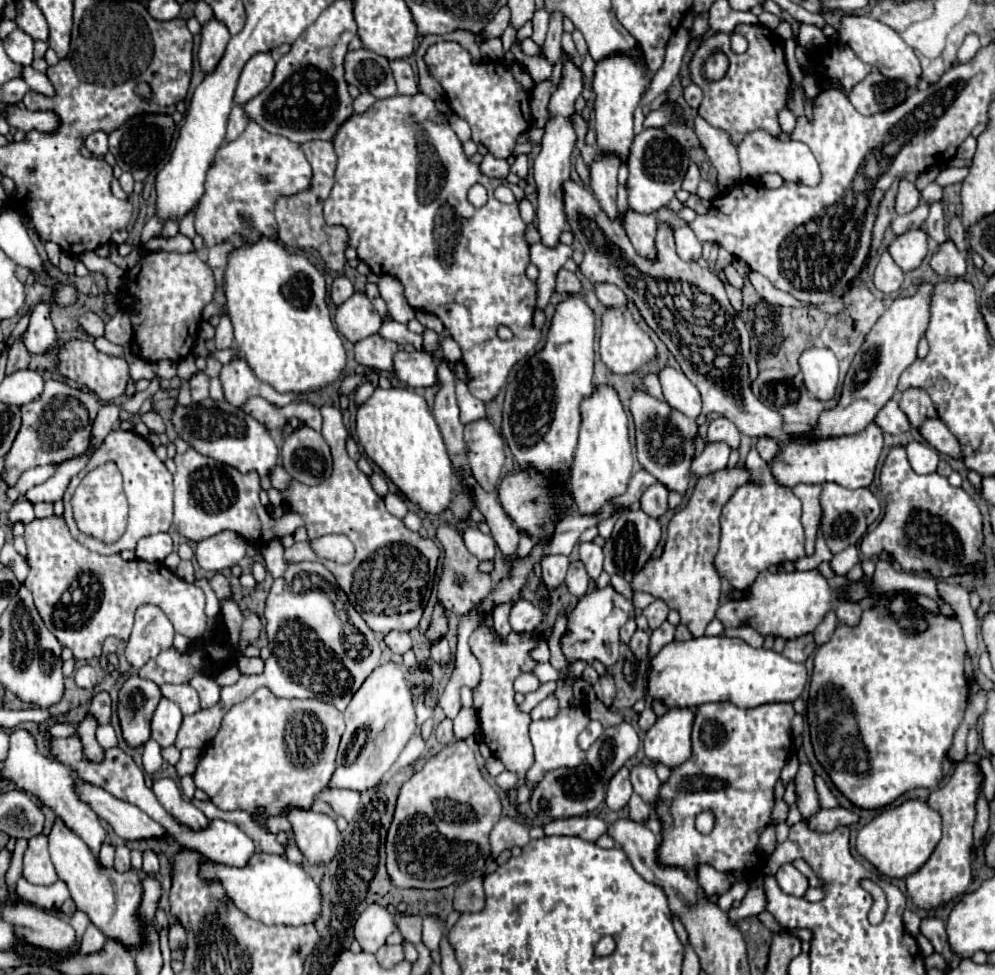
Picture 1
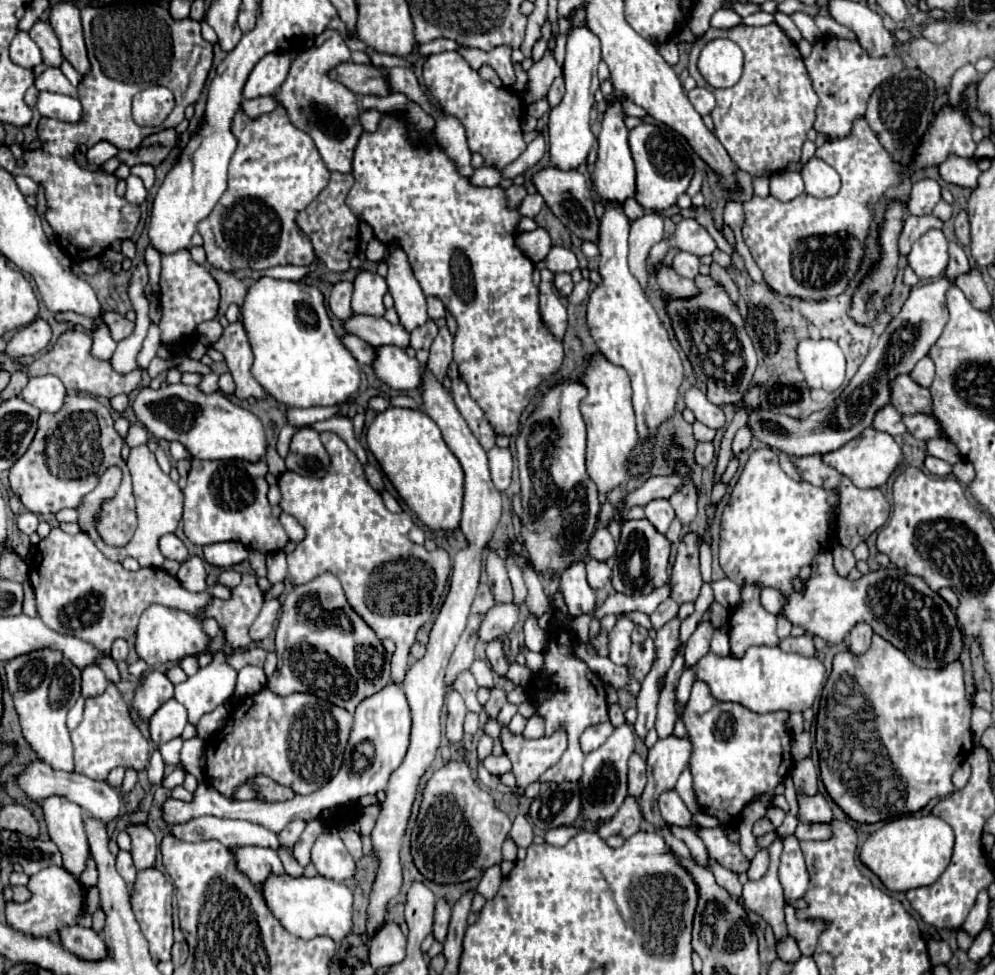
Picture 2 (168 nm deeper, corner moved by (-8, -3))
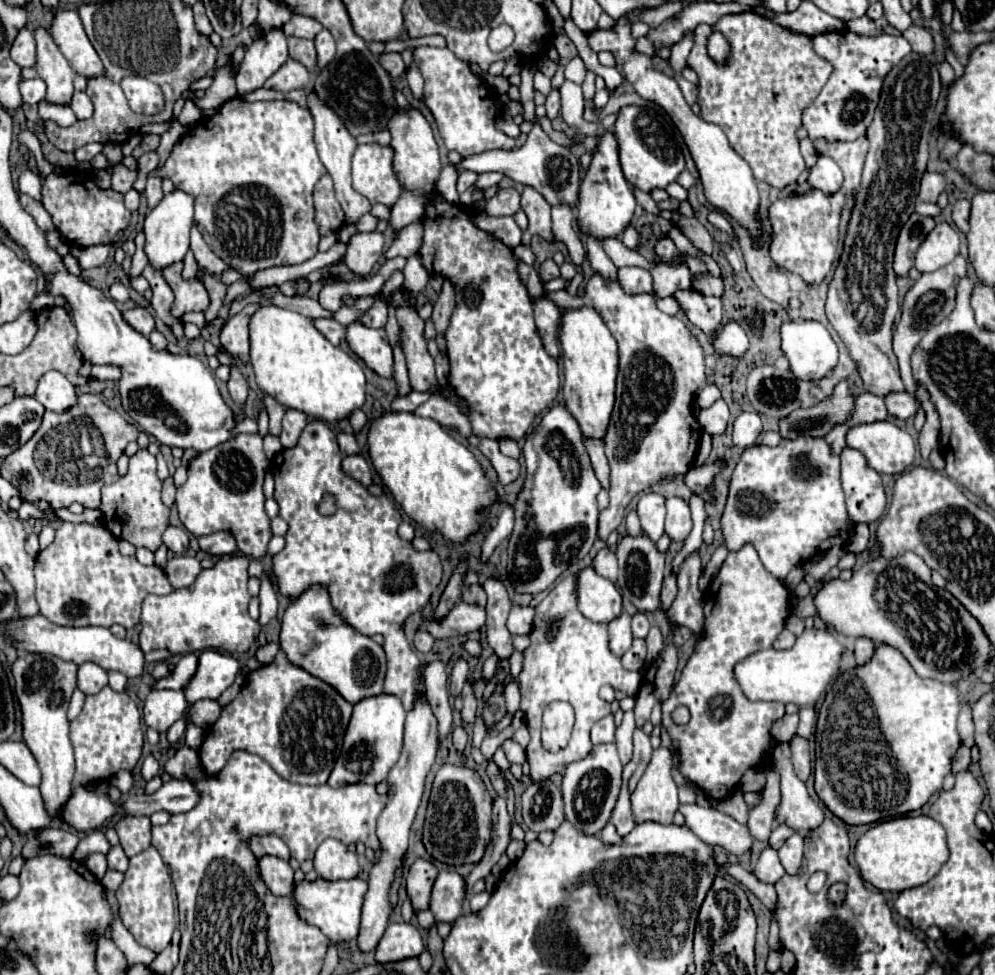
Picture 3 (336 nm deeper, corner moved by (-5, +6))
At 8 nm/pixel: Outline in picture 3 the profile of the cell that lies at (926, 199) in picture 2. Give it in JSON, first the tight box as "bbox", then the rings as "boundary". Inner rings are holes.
{"bbox":[919,172,945,202],"boundary":[[[925,172],[923,180],[921,180],[921,190],[919,190],[919,198],[923,202],[937,202],[939,194],[945,190],[945,178],[937,172]]]}

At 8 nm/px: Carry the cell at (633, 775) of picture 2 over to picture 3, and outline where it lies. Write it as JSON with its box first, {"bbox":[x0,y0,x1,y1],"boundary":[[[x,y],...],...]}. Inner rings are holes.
{"bbox":[615,712,635,764],"boundary":[[[625,712],[623,722],[617,726],[617,732],[615,732],[615,744],[617,744],[619,758],[621,758],[623,764],[627,764],[631,760],[631,752],[633,752],[631,736],[633,736],[633,730],[635,730],[633,712]]]}

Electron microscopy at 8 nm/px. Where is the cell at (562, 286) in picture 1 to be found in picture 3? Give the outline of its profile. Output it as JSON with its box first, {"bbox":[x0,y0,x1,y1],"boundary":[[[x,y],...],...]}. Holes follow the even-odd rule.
{"bbox":[539,260,559,280],"boundary":[[[545,260],[541,266],[539,266],[539,278],[541,280],[553,280],[559,276],[559,266],[553,262],[553,260]]]}

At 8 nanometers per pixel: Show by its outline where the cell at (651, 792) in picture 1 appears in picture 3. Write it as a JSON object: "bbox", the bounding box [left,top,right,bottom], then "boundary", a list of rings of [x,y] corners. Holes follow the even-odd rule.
{"bbox":[679,804,753,856],"boundary":[[[681,804],[679,812],[685,816],[687,826],[711,846],[717,844],[735,856],[749,852],[753,846],[753,836],[745,824],[711,806],[701,808],[697,804]]]}

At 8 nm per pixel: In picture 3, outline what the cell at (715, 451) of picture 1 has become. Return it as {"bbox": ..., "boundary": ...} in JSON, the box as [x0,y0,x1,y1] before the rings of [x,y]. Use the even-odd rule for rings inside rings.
{"bbox":[733,412,761,448],"boundary":[[[743,412],[733,426],[733,442],[739,448],[749,448],[757,442],[757,436],[761,434],[761,418],[757,412]]]}

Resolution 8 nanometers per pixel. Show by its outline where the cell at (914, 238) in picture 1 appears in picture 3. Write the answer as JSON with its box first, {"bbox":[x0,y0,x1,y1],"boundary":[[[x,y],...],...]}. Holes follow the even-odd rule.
{"bbox":[915,224,961,272],"boundary":[[[937,224],[935,230],[917,250],[915,268],[919,272],[933,272],[949,264],[959,254],[959,248],[961,248],[959,232],[949,224]]]}

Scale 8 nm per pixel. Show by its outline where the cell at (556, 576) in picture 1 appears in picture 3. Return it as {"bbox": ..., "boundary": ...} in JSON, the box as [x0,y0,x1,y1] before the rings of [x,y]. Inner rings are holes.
{"bbox":[577,568,623,624],"boundary":[[[585,568],[579,572],[577,600],[581,614],[593,622],[609,624],[623,612],[621,592],[611,580],[599,576],[593,568]]]}

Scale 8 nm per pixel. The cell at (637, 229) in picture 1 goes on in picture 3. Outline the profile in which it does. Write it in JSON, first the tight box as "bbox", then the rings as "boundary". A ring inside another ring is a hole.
{"bbox":[675,290,723,334],"boundary":[[[695,290],[677,292],[675,298],[681,302],[689,322],[699,326],[705,334],[715,334],[723,326],[723,306],[719,298],[703,296]]]}

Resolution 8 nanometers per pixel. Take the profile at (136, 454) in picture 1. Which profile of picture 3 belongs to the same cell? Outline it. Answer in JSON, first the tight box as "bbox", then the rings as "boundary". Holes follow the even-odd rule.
{"bbox":[103,450,169,550],"boundary":[[[139,450],[129,460],[127,476],[119,478],[115,484],[103,488],[103,524],[119,540],[127,540],[133,546],[143,546],[157,550],[161,546],[161,536],[169,526],[169,508],[161,502],[161,480],[157,478],[157,460],[147,450]]]}

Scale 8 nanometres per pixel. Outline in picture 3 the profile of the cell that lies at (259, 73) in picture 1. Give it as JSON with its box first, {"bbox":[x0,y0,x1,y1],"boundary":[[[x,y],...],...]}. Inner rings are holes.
{"bbox":[237,28,287,96],"boundary":[[[273,28],[261,36],[257,36],[245,50],[245,58],[241,62],[237,74],[237,94],[243,96],[253,92],[265,84],[269,76],[273,76],[287,60],[287,38],[281,28]]]}

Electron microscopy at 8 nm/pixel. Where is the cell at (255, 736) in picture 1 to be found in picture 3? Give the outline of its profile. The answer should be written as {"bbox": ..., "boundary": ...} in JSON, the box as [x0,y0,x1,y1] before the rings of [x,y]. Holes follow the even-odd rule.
{"bbox":[199,650,353,786],"boundary":[[[279,650],[271,664],[265,664],[261,670],[249,674],[239,696],[221,710],[219,720],[205,734],[203,746],[199,748],[199,758],[209,774],[217,774],[235,750],[247,750],[261,756],[281,778],[289,782],[313,786],[325,784],[335,766],[335,760],[339,758],[351,712],[353,704],[349,704],[333,686],[311,676],[301,666],[293,664],[283,650]]]}

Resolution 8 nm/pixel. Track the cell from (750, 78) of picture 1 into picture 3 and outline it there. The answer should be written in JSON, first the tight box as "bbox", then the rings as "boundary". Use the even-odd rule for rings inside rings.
{"bbox":[687,10,833,190],"boundary":[[[753,10],[729,14],[721,16],[721,20],[717,20],[717,24],[713,26],[699,24],[693,30],[693,48],[687,64],[699,76],[697,104],[701,106],[701,118],[705,122],[721,126],[721,130],[729,138],[731,148],[735,148],[735,152],[751,166],[755,178],[767,182],[777,190],[795,184],[799,174],[805,170],[805,160],[799,152],[799,140],[795,136],[797,128],[801,128],[801,108],[813,102],[813,96],[821,92],[821,88],[833,74],[833,64],[817,56],[817,52],[813,50],[813,38],[807,34],[791,32]],[[711,32],[721,32],[731,46],[727,60],[723,64],[715,62],[715,68],[707,68],[707,38],[711,36]]]}

